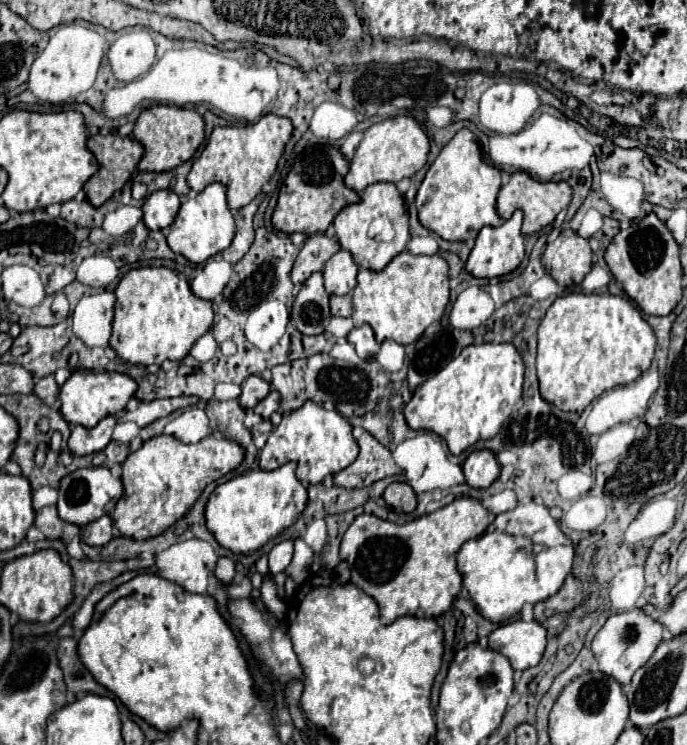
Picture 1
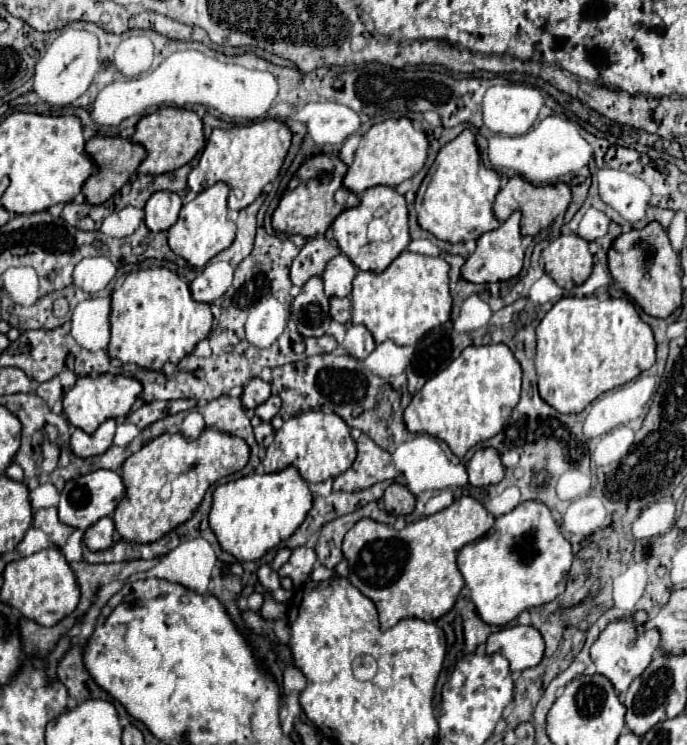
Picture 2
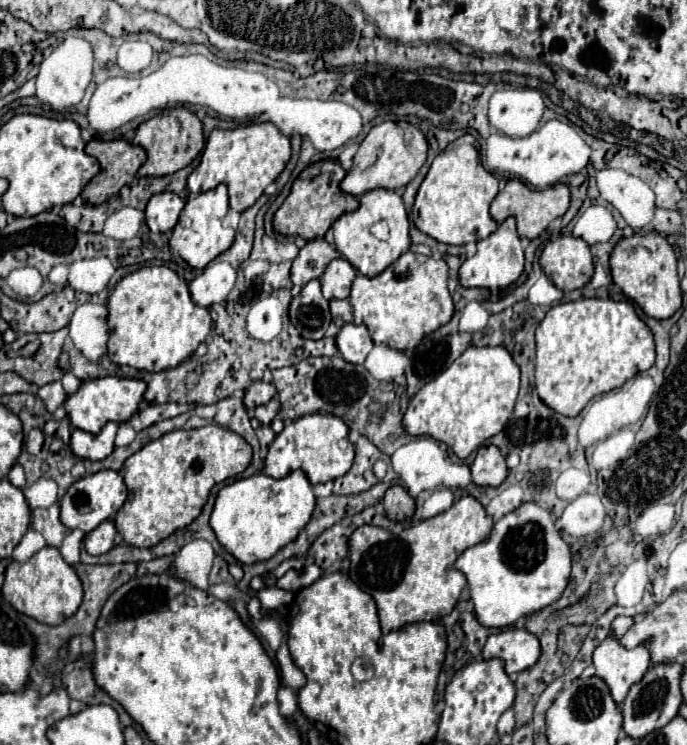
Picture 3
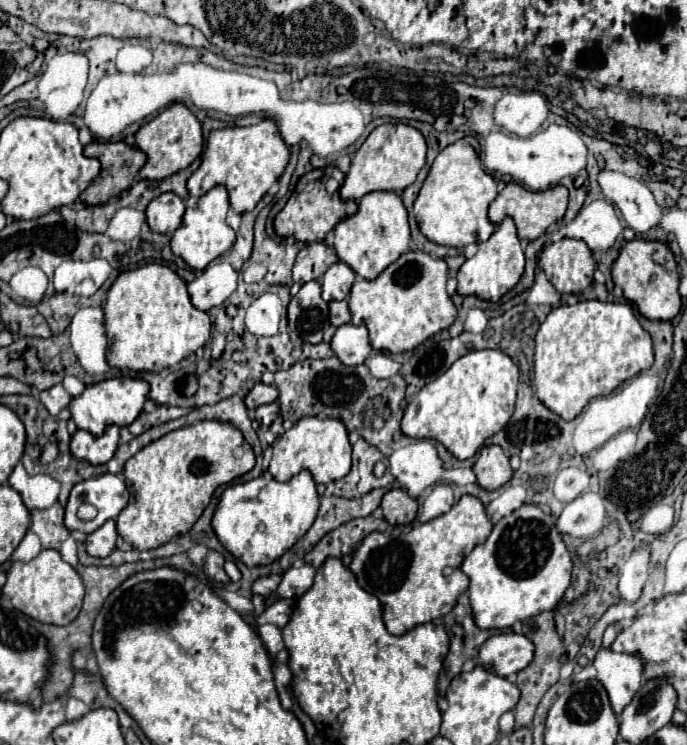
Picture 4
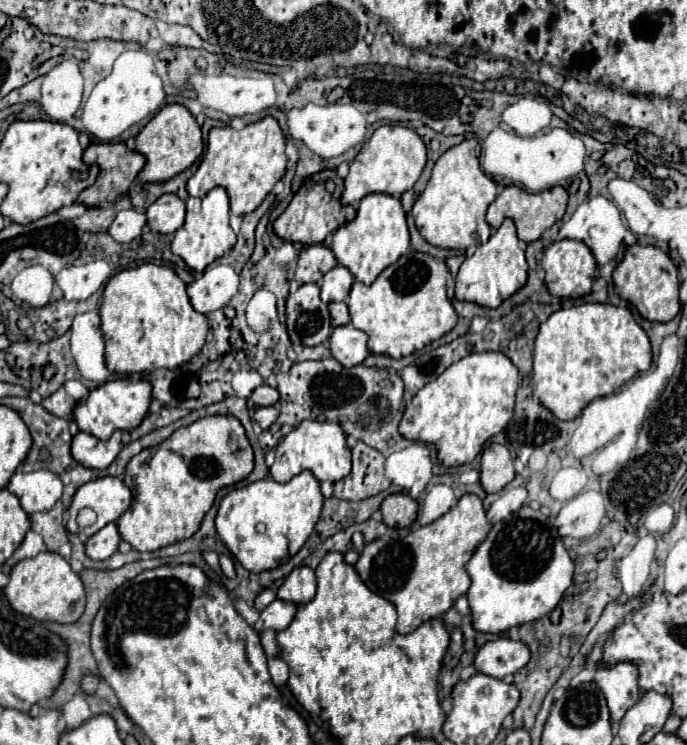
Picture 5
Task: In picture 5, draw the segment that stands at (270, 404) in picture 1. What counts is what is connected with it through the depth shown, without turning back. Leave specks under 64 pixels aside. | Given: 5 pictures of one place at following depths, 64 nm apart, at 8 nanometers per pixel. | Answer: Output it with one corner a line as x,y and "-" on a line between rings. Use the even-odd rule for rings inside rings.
278,404
262,406
262,408
258,408
258,410
254,412
254,420
266,430
266,428
270,428
270,426
274,424
274,420
278,418
278,414
280,414
280,406
278,406

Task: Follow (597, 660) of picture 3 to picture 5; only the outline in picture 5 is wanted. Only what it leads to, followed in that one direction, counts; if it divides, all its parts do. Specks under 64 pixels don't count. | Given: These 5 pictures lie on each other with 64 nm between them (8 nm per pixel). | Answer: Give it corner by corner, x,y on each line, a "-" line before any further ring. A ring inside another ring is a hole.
600,660
596,668
596,684
606,696
614,724
620,722
624,712
640,698
638,668
632,662
606,664

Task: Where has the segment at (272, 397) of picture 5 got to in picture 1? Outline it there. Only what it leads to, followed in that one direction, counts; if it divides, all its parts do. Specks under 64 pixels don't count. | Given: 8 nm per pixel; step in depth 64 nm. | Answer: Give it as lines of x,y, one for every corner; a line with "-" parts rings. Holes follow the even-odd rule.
248,376
242,382
242,394
238,398
242,408
254,408
266,394
270,392
270,384
260,376

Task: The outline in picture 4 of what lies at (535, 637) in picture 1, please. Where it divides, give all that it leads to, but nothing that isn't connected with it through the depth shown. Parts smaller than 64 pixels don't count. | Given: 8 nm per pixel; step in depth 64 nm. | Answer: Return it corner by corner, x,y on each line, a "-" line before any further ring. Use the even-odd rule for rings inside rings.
502,632
490,636
480,648
480,664
500,676
524,670
534,658
534,644
524,634

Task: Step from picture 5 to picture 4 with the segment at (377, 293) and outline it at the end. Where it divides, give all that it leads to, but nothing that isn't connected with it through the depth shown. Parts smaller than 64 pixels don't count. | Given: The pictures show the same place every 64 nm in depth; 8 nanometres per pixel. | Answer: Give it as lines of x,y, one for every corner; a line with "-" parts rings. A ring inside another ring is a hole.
410,250
390,264
376,280
356,278
348,296
352,324
366,324
372,348
390,354
414,350
426,338
448,328
456,318
456,308
446,292
446,280
448,266
442,258

